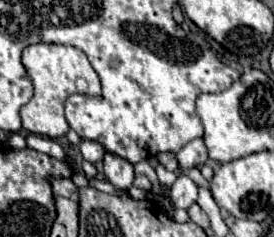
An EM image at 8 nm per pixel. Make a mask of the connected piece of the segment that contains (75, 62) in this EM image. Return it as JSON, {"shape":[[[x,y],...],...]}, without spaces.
{"shape":[[[45,43],[29,45],[23,51],[23,65],[29,73],[29,79],[33,81],[35,95],[27,105],[21,107],[21,123],[27,131],[35,135],[45,135],[51,139],[67,135],[69,125],[63,115],[65,99],[73,93],[93,93],[93,95],[101,93],[101,83],[95,69],[91,67],[87,55],[77,47],[45,45]]]}

